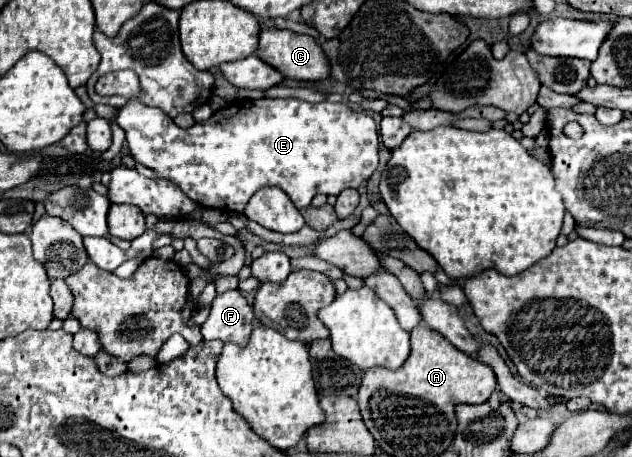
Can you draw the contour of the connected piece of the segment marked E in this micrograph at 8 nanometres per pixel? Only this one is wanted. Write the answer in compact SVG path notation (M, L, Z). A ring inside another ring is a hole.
M120 70L102 76L96 84L96 92L128 98L128 102L118 110L116 122L126 132L126 142L134 160L156 170L160 178L174 182L190 200L204 208L240 214L254 192L264 186L278 186L288 194L294 206L302 210L310 206L316 194L338 196L344 188L358 188L378 166L378 132L374 118L364 110L352 110L344 102L310 104L294 98L236 100L228 108L214 112L204 124L194 124L192 128L184 130L178 128L168 114L146 106L140 100L140 82L132 70Z

